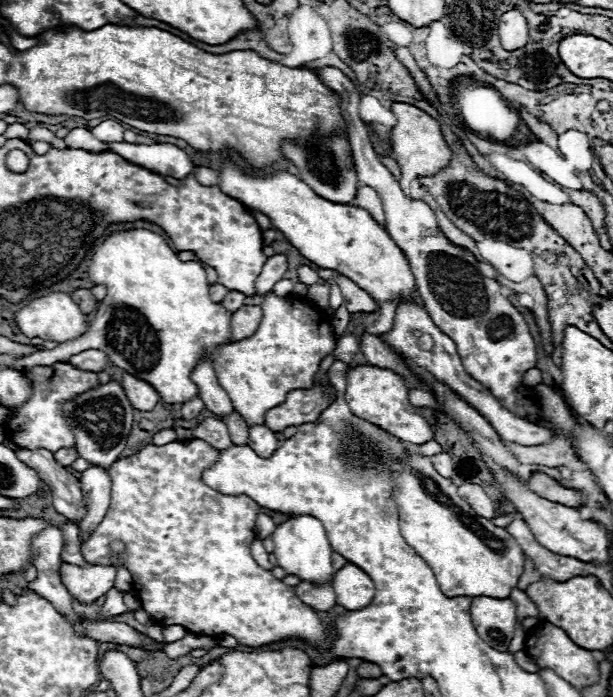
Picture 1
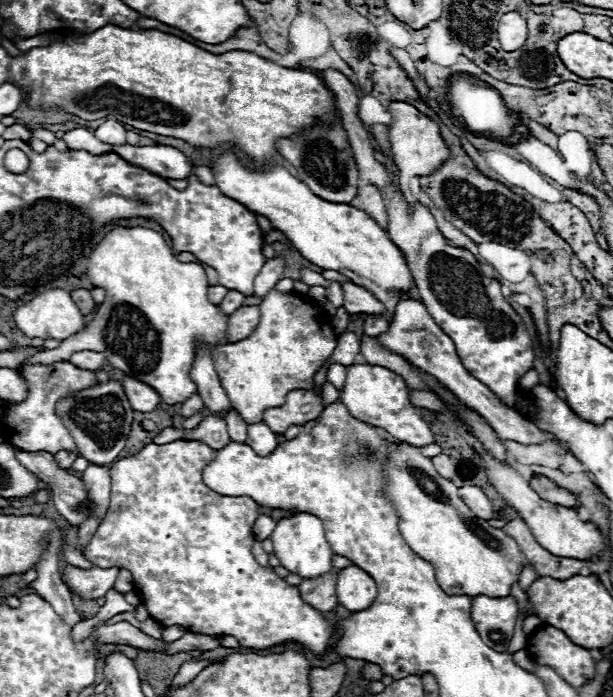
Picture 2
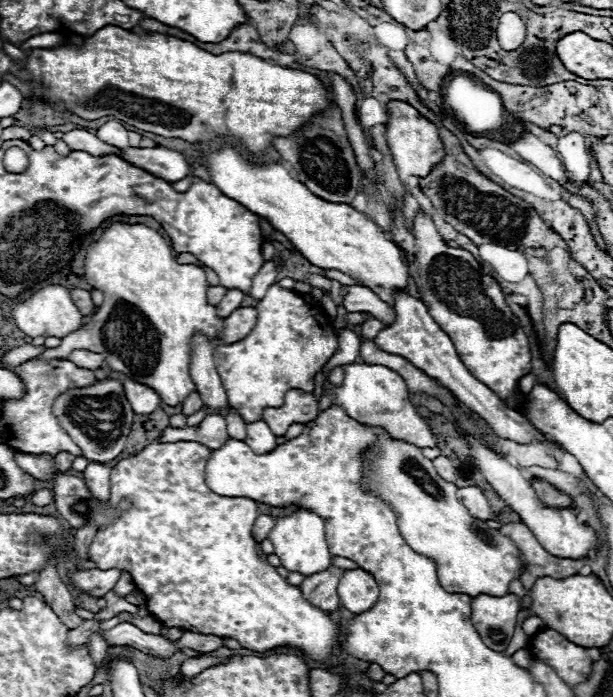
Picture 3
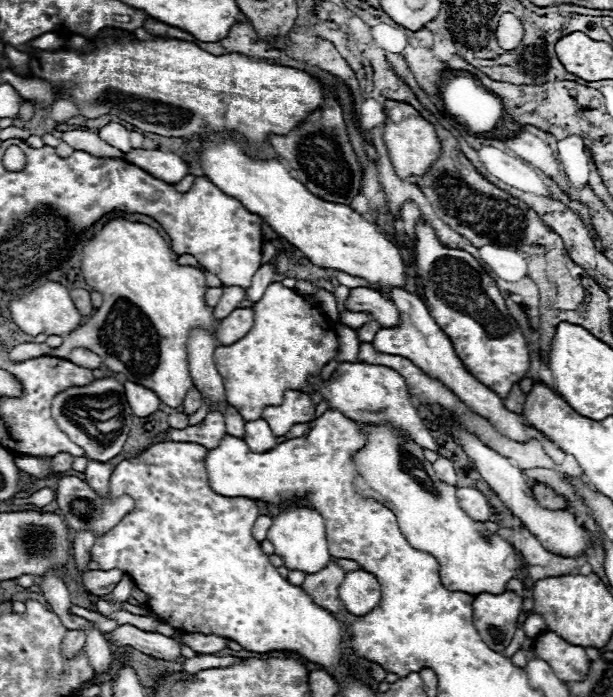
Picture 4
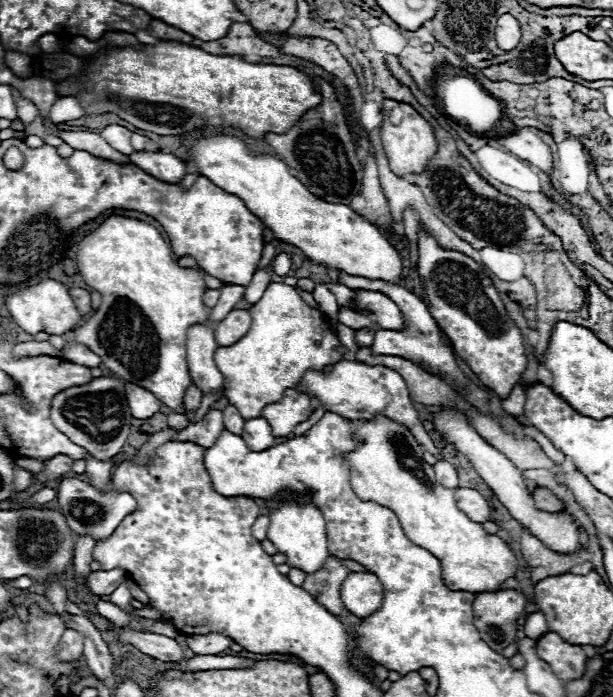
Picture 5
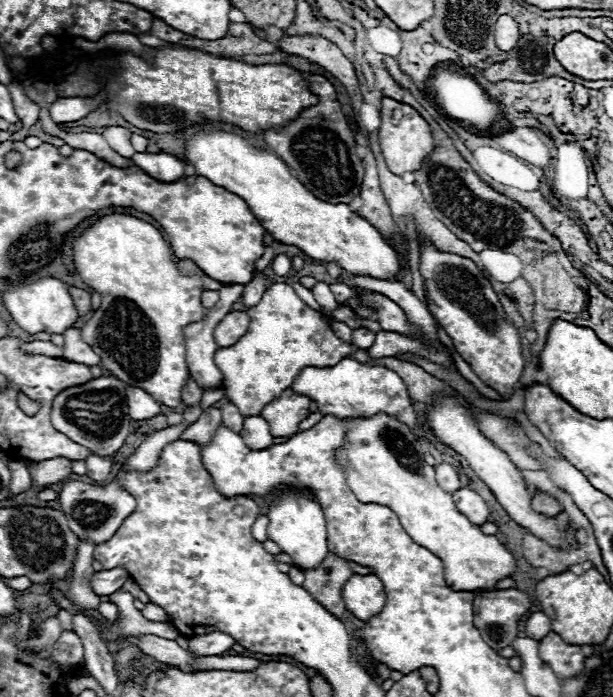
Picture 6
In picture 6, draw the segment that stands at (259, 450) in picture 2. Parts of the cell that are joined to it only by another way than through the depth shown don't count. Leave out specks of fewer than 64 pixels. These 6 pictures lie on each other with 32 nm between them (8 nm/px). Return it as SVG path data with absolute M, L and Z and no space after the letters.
M246 416L240 436L244 438L244 442L252 450L264 450L264 448L272 446L272 440L274 440L272 434L270 434L268 422L264 418L260 418L260 416Z

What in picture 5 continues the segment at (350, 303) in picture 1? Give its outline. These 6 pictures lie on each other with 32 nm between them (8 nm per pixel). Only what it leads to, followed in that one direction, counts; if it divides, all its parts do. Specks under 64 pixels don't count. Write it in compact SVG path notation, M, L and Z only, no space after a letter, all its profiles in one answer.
M356 290L356 296L352 300L354 308L374 312L382 330L404 330L402 312L388 296L372 290Z

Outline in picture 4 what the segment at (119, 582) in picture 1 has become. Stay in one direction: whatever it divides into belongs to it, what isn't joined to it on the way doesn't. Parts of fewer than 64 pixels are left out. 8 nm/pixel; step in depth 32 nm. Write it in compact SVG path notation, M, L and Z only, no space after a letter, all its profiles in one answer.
M124 574L122 582L114 588L114 600L116 600L116 602L128 602L130 592L132 592L132 580L130 580L128 574Z

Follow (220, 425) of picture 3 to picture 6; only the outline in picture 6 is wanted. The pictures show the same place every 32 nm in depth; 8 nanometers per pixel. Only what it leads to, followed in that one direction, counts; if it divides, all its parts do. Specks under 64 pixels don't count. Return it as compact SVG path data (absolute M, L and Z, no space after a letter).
M210 406L202 412L202 416L180 438L182 440L192 440L192 442L198 442L198 444L206 444L206 442L210 442L214 430L220 426L220 422L222 422L220 410Z

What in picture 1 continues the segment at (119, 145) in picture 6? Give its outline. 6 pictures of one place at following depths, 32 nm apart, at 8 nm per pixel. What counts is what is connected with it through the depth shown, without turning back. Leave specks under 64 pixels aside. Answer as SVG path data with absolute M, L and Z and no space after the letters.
M106 120L92 128L92 134L102 142L124 142L124 128L116 120Z

